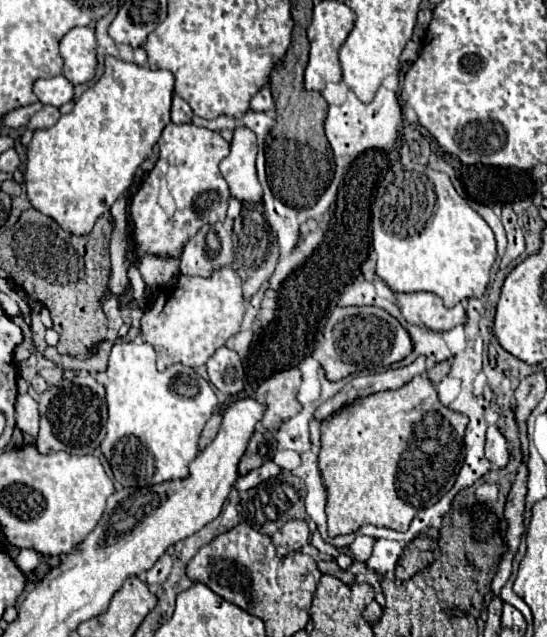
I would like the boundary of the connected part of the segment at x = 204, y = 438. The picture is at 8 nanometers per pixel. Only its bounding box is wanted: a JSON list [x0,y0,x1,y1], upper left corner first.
[200,412,222,448]

